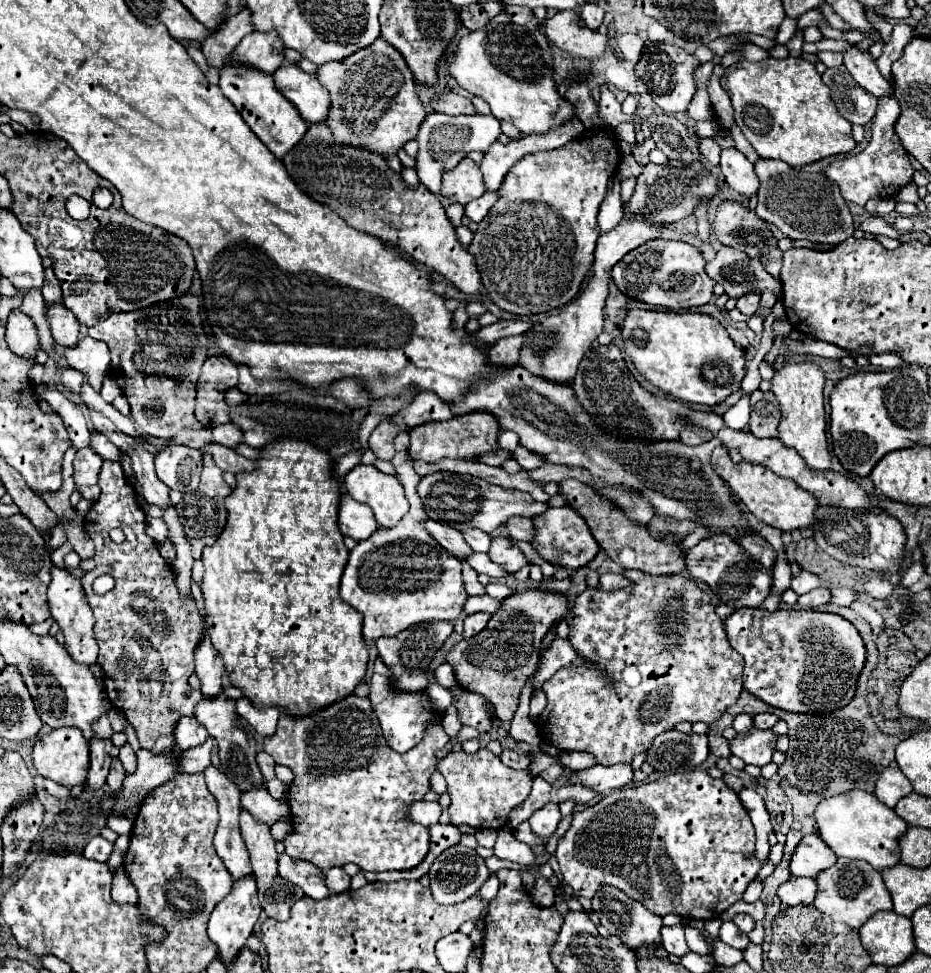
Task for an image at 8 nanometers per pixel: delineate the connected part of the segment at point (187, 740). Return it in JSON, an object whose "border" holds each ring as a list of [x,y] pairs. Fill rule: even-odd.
{"border":[[[181,718],[181,724],[177,724],[177,746],[181,750],[201,746],[207,738],[209,734],[195,718]]]}

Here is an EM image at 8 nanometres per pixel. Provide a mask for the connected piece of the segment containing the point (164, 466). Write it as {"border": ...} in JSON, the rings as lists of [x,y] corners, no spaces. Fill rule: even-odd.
{"border":[[[165,446],[155,456],[155,472],[171,490],[193,492],[201,476],[201,452],[189,446]]]}

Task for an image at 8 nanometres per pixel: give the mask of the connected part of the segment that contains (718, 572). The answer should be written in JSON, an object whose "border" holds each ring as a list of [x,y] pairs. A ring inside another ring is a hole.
{"border":[[[713,534],[703,538],[697,546],[685,552],[685,566],[693,580],[705,582],[717,598],[739,610],[739,608],[759,608],[763,600],[771,592],[771,572],[763,568],[757,560],[753,560],[737,542],[733,542],[727,534]]]}

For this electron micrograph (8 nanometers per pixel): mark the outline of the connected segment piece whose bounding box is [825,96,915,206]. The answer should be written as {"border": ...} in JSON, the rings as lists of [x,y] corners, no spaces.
{"border":[[[895,96],[879,100],[877,114],[871,120],[873,128],[871,128],[871,142],[867,144],[867,148],[863,152],[859,152],[857,156],[849,156],[849,158],[833,162],[825,170],[825,174],[841,186],[841,194],[845,196],[847,202],[865,206],[865,202],[869,198],[893,198],[893,192],[897,192],[901,186],[911,182],[915,168],[911,166],[909,156],[893,130],[899,114],[901,114],[901,108],[899,108]]]}

